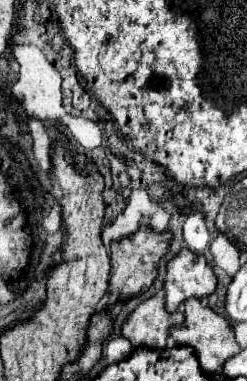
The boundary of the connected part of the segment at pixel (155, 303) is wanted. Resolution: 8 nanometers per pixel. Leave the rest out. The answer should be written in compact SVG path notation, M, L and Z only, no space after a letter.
M152 296L138 304L134 312L122 324L122 336L128 338L134 346L146 348L164 348L168 338L168 328L182 322L182 312L166 312L164 298Z

